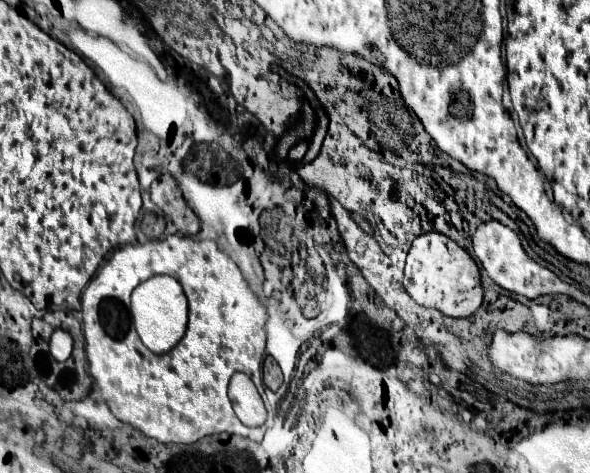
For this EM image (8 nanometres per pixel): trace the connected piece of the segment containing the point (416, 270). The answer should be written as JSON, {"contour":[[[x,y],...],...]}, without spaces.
{"contour":[[[435,231],[419,235],[413,241],[405,263],[403,285],[419,305],[437,309],[447,317],[471,317],[483,303],[481,275],[475,261],[453,239]]]}

